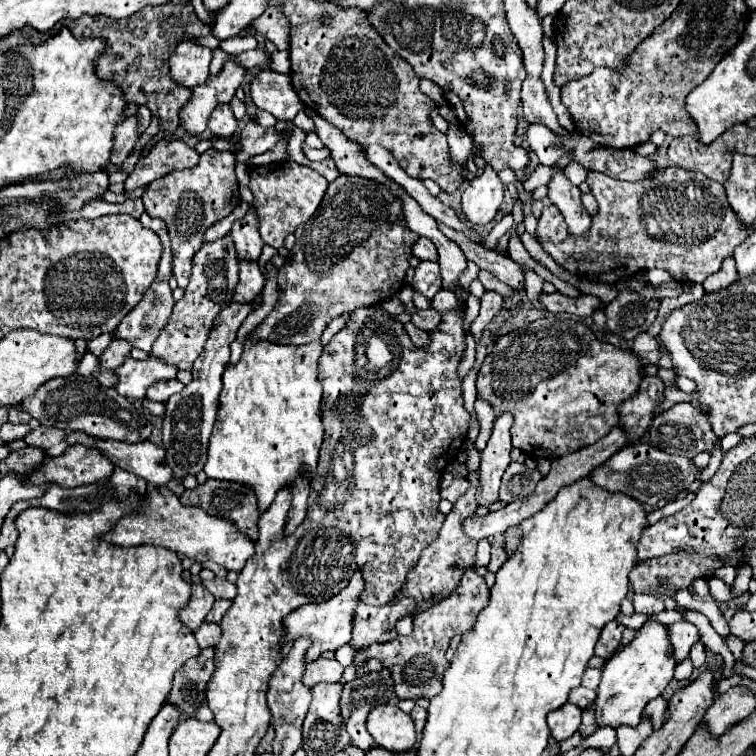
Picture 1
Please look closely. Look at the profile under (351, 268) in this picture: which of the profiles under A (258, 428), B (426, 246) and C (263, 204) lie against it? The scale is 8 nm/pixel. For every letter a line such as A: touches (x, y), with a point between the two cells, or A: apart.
A: touches (281, 343)
B: touches (413, 245)
C: touches (314, 212)

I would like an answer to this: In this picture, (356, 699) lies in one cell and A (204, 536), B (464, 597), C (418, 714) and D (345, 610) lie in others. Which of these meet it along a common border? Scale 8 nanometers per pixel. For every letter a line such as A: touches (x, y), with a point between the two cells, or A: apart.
A: apart
B: touches (392, 679)
C: apart
D: apart

